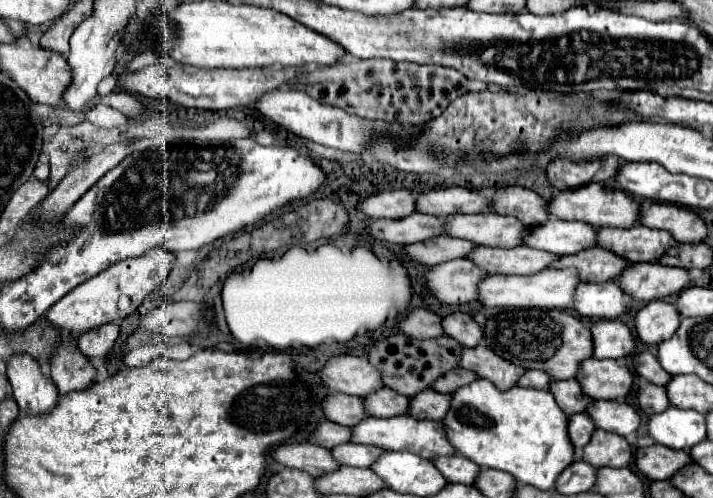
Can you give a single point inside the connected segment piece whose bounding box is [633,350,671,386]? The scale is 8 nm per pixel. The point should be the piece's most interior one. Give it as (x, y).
(645, 364)

